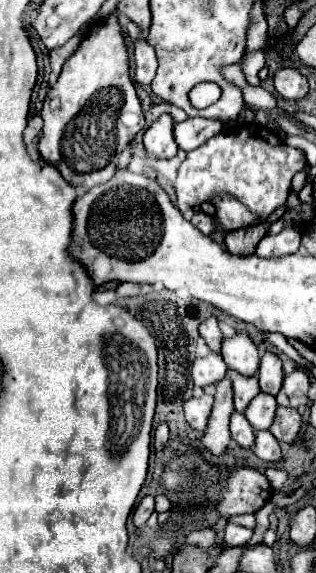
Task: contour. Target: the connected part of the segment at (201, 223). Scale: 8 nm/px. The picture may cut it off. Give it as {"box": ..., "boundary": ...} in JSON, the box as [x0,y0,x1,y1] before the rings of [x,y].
{"box":[191,211,215,235],"boundary":[[[203,211],[195,213],[195,215],[191,217],[191,223],[193,223],[203,235],[211,235],[211,231],[215,229],[215,221],[213,221],[213,217],[209,217],[209,215],[203,213]]]}

